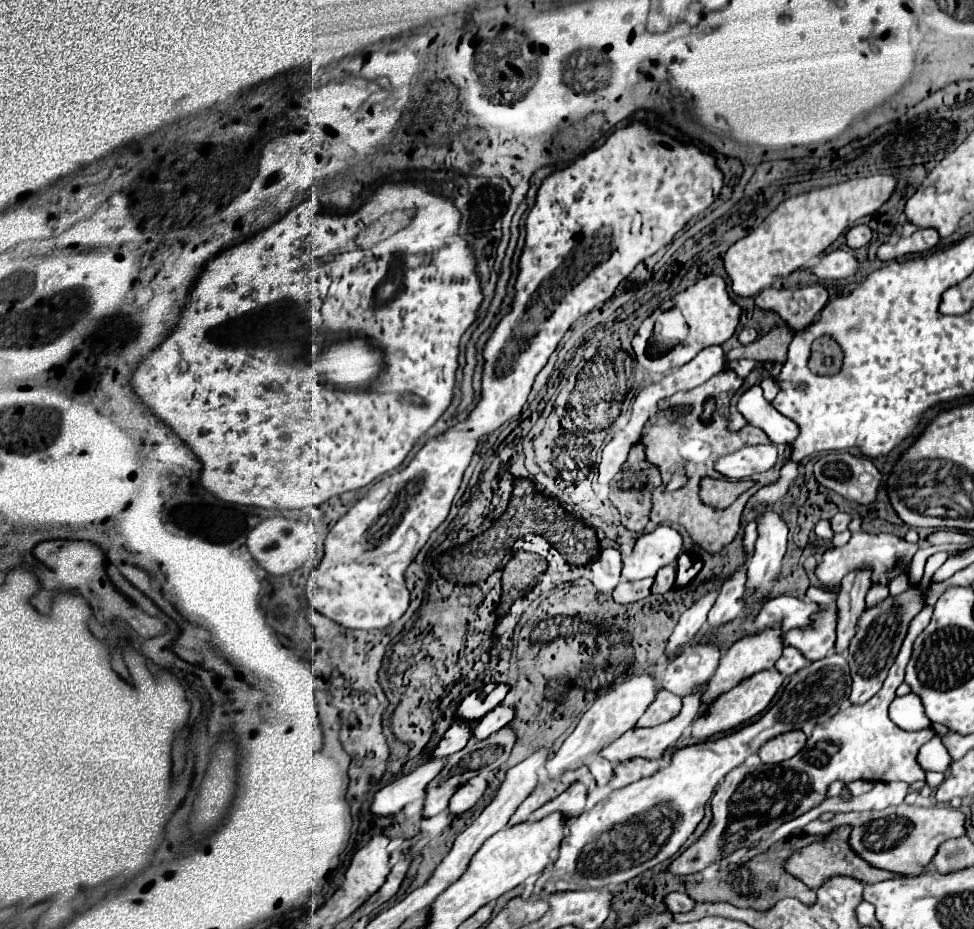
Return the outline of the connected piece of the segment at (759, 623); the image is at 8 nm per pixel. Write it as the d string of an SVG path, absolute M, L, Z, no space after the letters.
M774 597L762 603L754 625L756 629L768 629L774 625L782 625L782 631L794 629L794 627L806 627L810 623L812 613L816 613L820 605L806 603L796 597Z

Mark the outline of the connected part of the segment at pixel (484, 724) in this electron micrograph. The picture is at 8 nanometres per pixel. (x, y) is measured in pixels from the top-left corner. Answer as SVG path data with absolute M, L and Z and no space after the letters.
M498 705L496 709L492 709L490 713L486 713L486 715L474 725L474 729L472 729L472 737L478 739L478 741L482 741L482 739L490 737L492 733L500 731L502 727L506 727L506 725L510 723L512 717L514 717L514 709Z

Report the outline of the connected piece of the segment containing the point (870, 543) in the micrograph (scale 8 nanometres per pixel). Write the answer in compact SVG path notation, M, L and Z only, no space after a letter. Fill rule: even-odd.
M858 517L852 519L852 523L850 523L848 529L852 531L852 539L846 545L842 545L842 547L828 547L824 551L822 563L816 569L818 581L824 583L824 585L828 585L828 587L838 587L840 581L842 581L842 577L846 573L856 571L860 567L872 569L872 581L882 581L882 579L888 579L890 581L898 573L902 573L904 569L908 569L912 555L918 551L918 545L916 543L906 543L904 539L898 539L896 535L890 535L890 533L880 533L880 535L864 533L862 527L860 527L860 519ZM896 557L900 557L900 567L894 569Z

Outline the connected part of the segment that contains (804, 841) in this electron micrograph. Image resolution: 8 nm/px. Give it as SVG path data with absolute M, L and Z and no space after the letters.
M798 835L798 837L786 837L778 843L774 843L772 847L768 847L764 853L756 855L754 859L750 859L748 863L742 865L728 865L724 869L718 871L718 877L714 881L708 883L684 883L686 887L686 895L690 895L690 899L694 899L696 903L704 903L704 901L728 901L736 907L752 907L756 911L766 911L770 909L774 903L778 903L784 897L796 897L802 903L814 903L816 901L816 893L814 889L806 887L800 879L788 875L782 867L784 859L790 857L796 849L816 841L820 835Z

